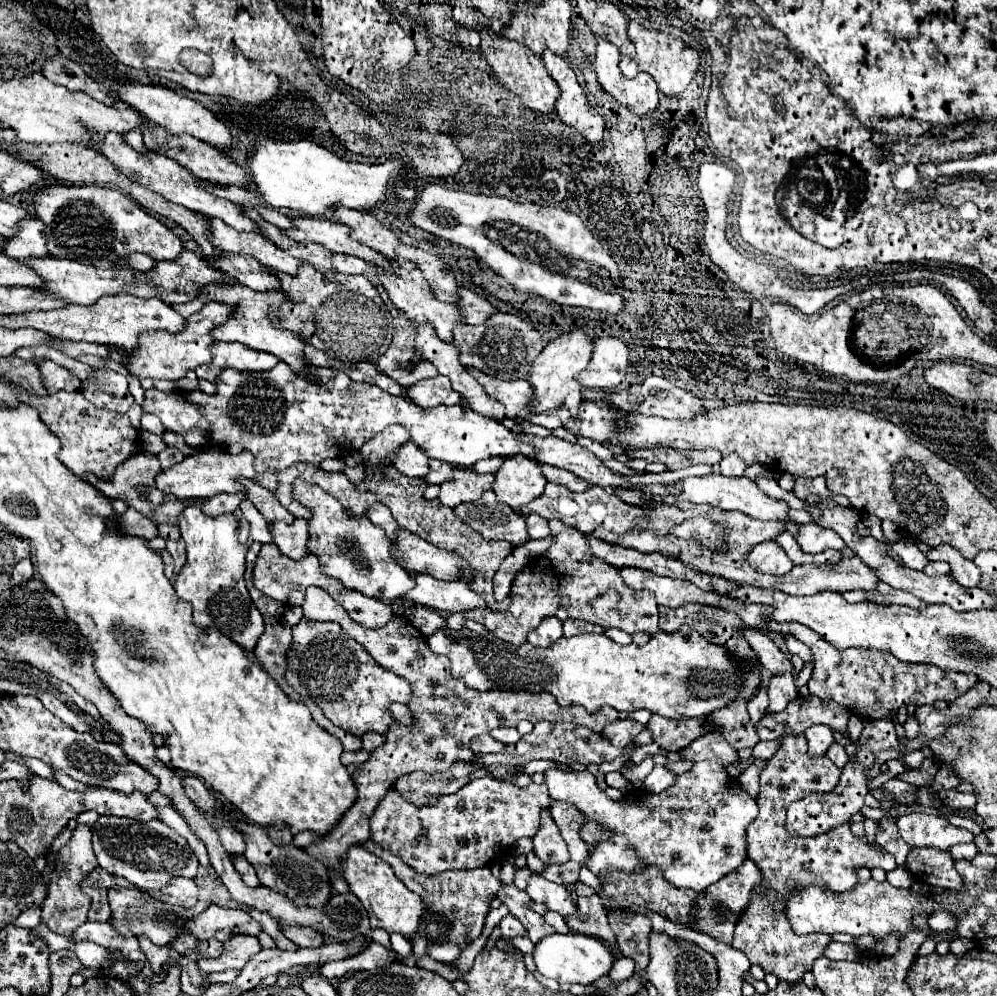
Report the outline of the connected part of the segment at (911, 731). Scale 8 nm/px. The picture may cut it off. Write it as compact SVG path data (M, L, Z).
M908 716L904 722L904 736L908 740L914 740L918 738L918 734L920 734L920 724L916 722L916 716Z

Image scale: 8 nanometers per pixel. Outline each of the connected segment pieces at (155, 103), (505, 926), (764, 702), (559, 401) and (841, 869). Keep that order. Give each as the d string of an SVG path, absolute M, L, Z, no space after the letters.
M118 84L112 90L120 96L122 102L132 106L134 110L140 110L140 114L144 114L150 122L164 126L166 130L170 130L174 134L190 134L190 136L194 136L206 144L212 144L214 148L220 148L220 150L230 146L230 142L234 140L228 126L224 126L220 120L216 120L216 116L210 110L206 110L202 104L198 104L186 96L172 92L170 88L152 86L152 84Z
M508 914L508 916L500 922L500 932L502 932L504 938L526 936L526 928L524 928L522 922L520 922L516 916L512 916L512 914Z
M762 670L762 688L752 696L752 700L748 702L748 714L750 714L750 720L754 726L760 724L766 708L768 708L768 696L766 696L766 684L768 684L768 678L772 674L768 674L768 670Z
M570 332L566 336L560 336L552 342L548 342L546 348L542 350L542 354L538 354L538 358L532 362L532 370L528 372L528 378L526 378L530 382L532 394L534 394L534 400L528 406L530 412L542 414L552 408L564 406L570 410L572 416L576 416L578 406L582 402L582 398L580 398L582 386L576 382L576 374L580 370L584 370L584 366L588 366L590 356L592 356L592 340L582 332Z
M786 736L778 752L770 758L768 766L760 774L760 794L756 798L760 814L748 826L748 858L754 860L762 870L762 888L752 894L744 916L738 920L732 946L742 950L750 964L762 966L764 972L774 974L778 980L802 980L804 972L812 970L812 962L822 956L824 946L830 942L828 934L796 936L792 932L782 912L788 892L804 886L828 886L830 890L844 892L858 882L856 866L896 868L892 854L872 850L866 842L866 836L854 836L848 824L834 826L816 838L792 838L786 832L786 812L790 802L801 800L810 792L830 792L836 788L840 774L842 770L830 762L828 756L808 756L804 736Z

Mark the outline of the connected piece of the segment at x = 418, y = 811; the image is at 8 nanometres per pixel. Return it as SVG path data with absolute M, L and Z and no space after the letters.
M476 778L456 794L440 798L436 806L410 806L396 790L390 790L370 818L370 838L388 848L418 874L436 876L446 870L480 868L500 860L518 838L534 838L540 830L544 808L552 806L546 784L520 788L512 782Z

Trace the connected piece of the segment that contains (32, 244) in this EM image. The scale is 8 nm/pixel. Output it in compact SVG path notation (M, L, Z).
M32 218L20 220L18 224L18 234L8 238L4 246L4 254L16 260L24 258L44 258L48 256L46 252L46 242L44 242L44 226L40 222L32 224Z

